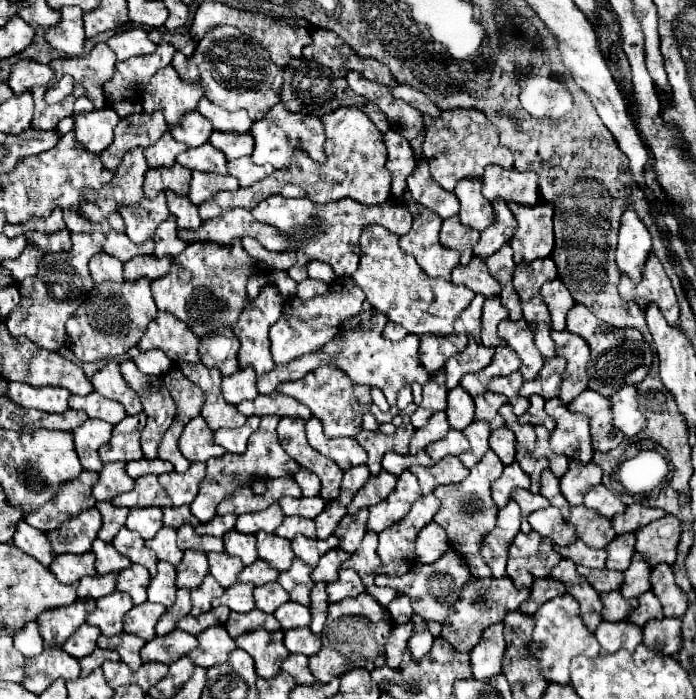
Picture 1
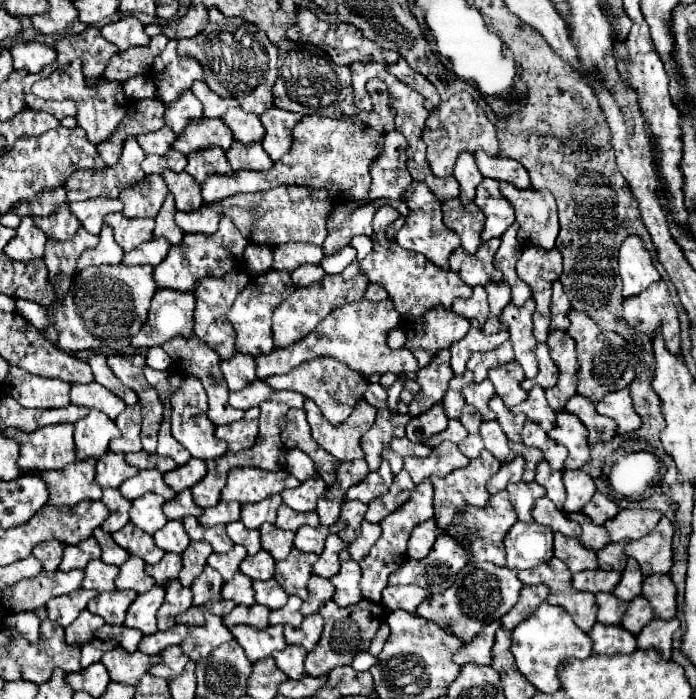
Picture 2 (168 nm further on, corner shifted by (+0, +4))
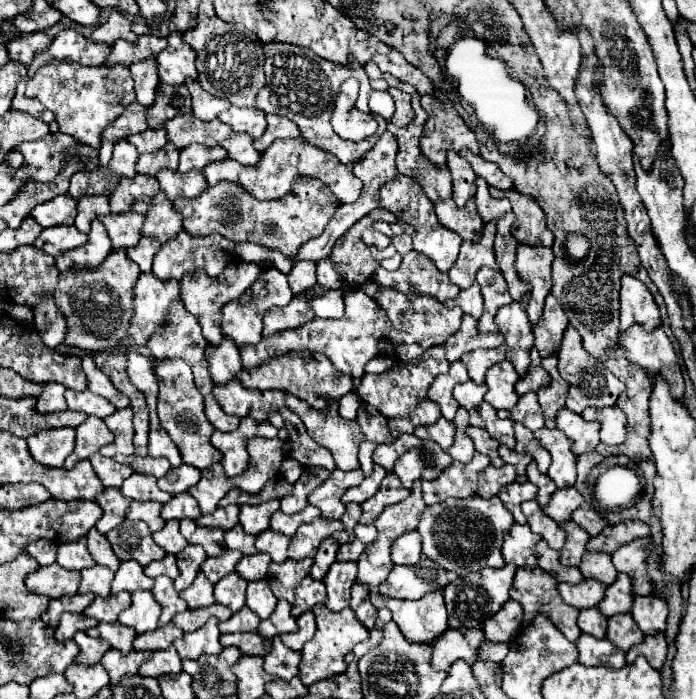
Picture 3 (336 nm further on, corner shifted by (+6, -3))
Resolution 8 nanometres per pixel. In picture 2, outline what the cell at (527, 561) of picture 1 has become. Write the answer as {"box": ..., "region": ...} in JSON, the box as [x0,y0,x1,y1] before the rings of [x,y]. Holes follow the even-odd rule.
{"box":[504,522,554,568],"region":[[[516,522],[504,538],[508,568],[534,568],[554,556],[552,530],[542,524]]]}

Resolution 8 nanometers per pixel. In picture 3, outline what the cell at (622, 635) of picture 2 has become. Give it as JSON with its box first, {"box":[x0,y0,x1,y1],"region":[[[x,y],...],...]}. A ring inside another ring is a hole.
{"box":[576,635,626,669],"region":[[[580,635],[580,639],[576,641],[576,649],[578,649],[578,663],[582,665],[610,667],[610,669],[622,669],[626,665],[624,653],[608,639],[592,639],[590,635]]]}

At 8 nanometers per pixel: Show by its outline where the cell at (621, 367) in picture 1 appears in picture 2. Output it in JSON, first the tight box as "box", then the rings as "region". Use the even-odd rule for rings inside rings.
{"box":[566,310,638,402],"region":[[[570,310],[570,328],[566,330],[578,348],[578,394],[590,398],[592,402],[602,400],[606,394],[616,392],[618,388],[626,388],[636,376],[638,356],[634,354],[632,346],[616,332],[600,330],[594,320],[590,320],[580,310]]]}

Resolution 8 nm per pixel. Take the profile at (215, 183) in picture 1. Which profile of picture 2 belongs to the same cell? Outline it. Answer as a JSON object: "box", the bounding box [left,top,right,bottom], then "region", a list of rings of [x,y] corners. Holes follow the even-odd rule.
{"box":[186,148,234,184],"region":[[[210,148],[210,152],[194,152],[194,156],[188,156],[188,166],[186,172],[202,184],[208,176],[230,176],[234,170],[230,168],[226,154],[218,152],[218,148]]]}

